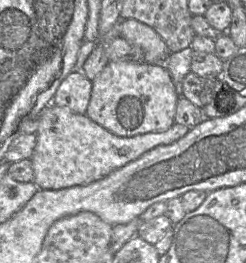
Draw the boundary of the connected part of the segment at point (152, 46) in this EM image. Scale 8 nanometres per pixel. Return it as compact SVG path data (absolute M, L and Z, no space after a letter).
M120 19L120 37L139 46L147 64L164 65L171 54L164 40L150 26L135 19Z

